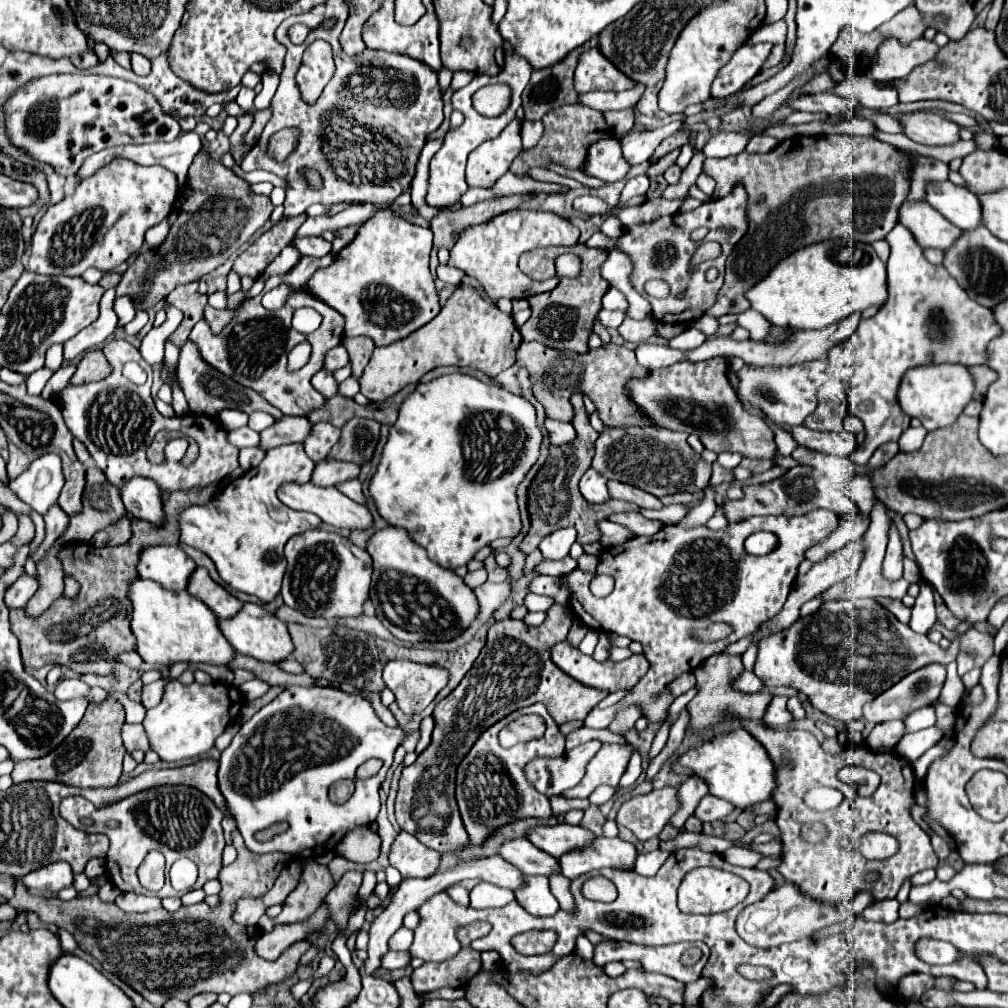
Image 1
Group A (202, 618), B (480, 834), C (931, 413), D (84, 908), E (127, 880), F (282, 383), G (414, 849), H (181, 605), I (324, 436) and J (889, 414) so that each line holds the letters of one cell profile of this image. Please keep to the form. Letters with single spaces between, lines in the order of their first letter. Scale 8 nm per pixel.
A H
B
C
D
E
F
G
I
J

